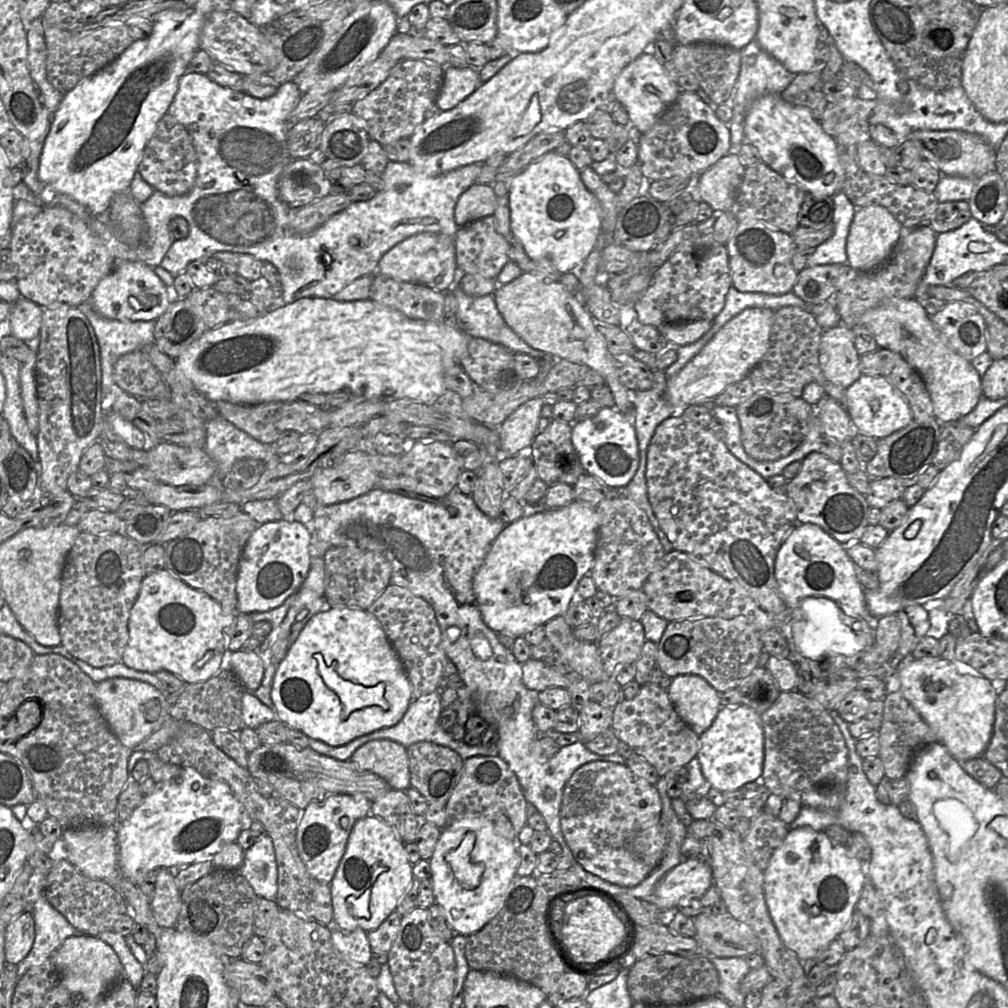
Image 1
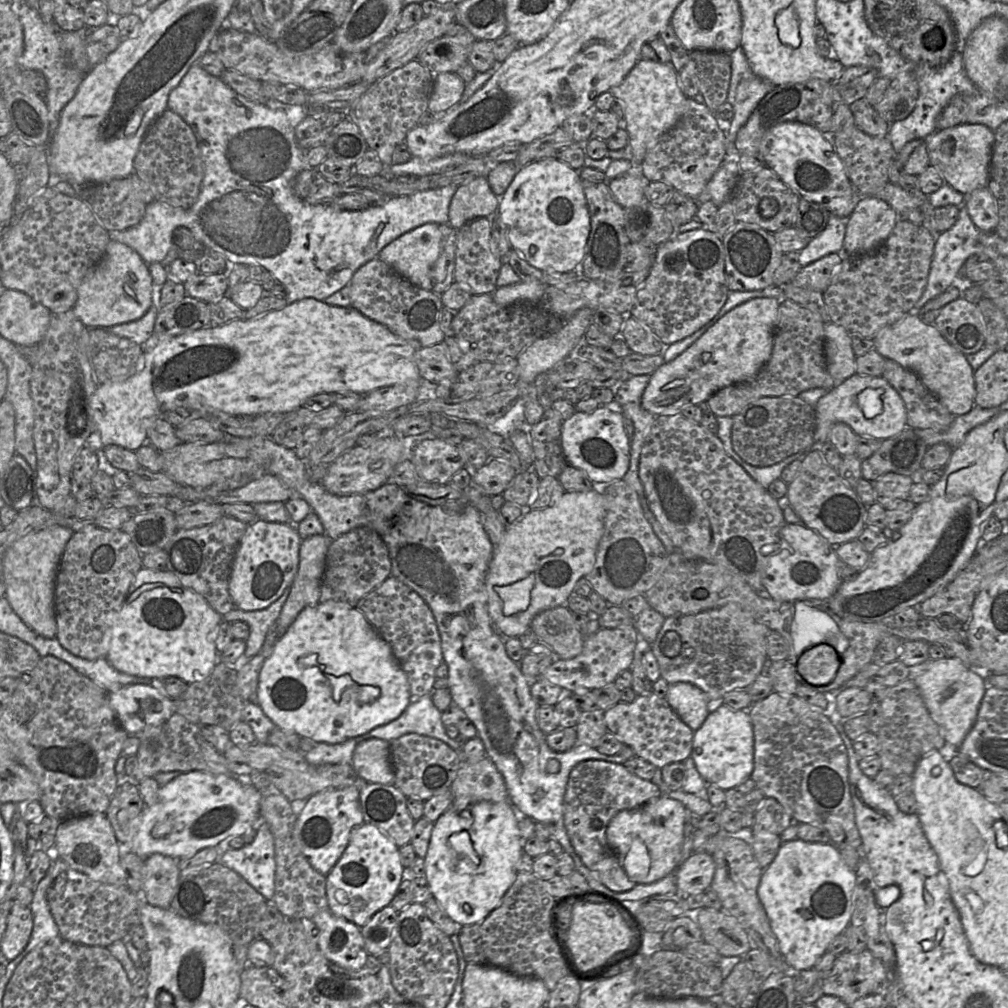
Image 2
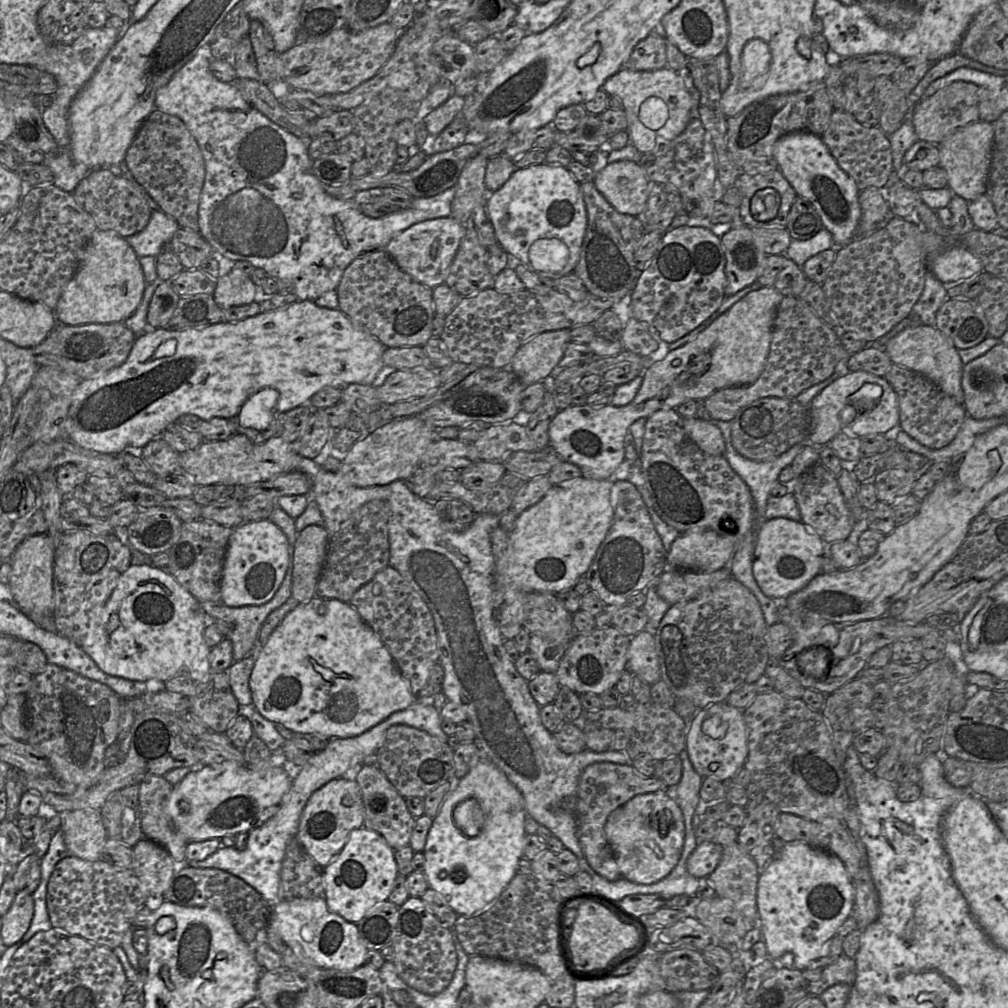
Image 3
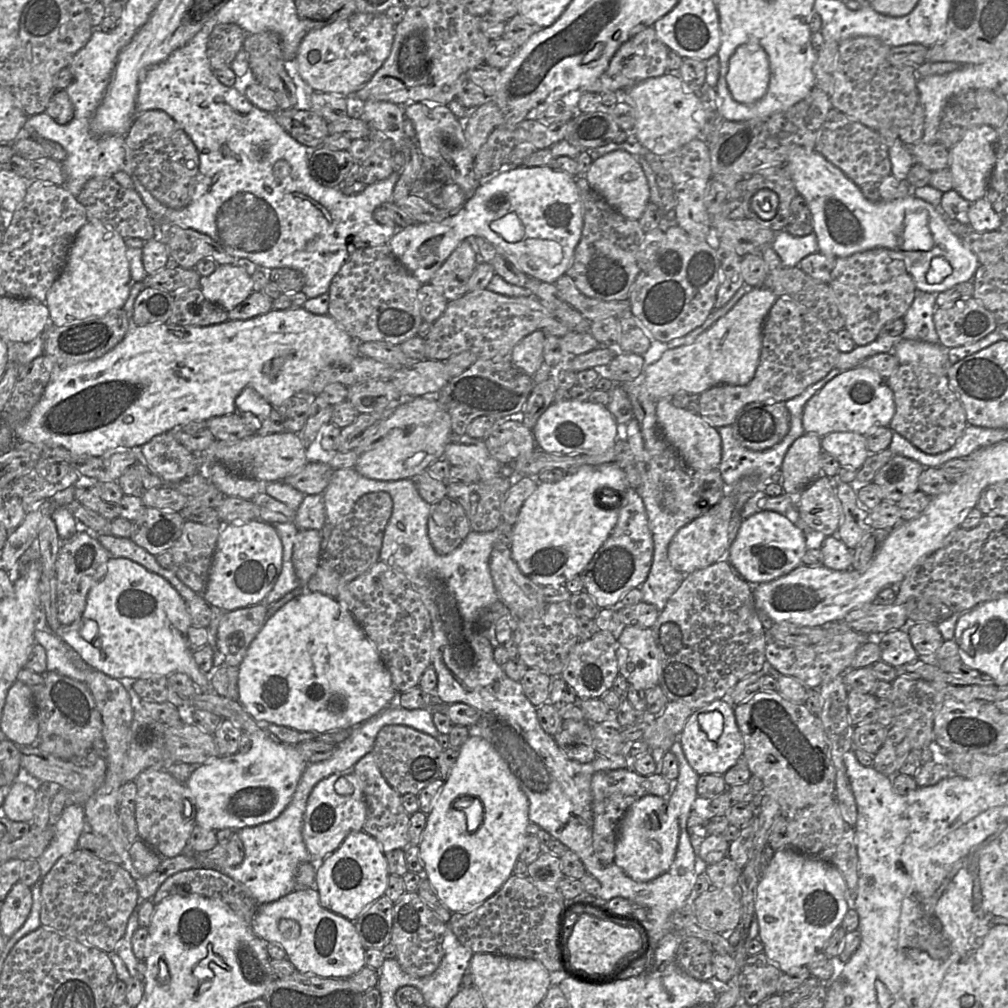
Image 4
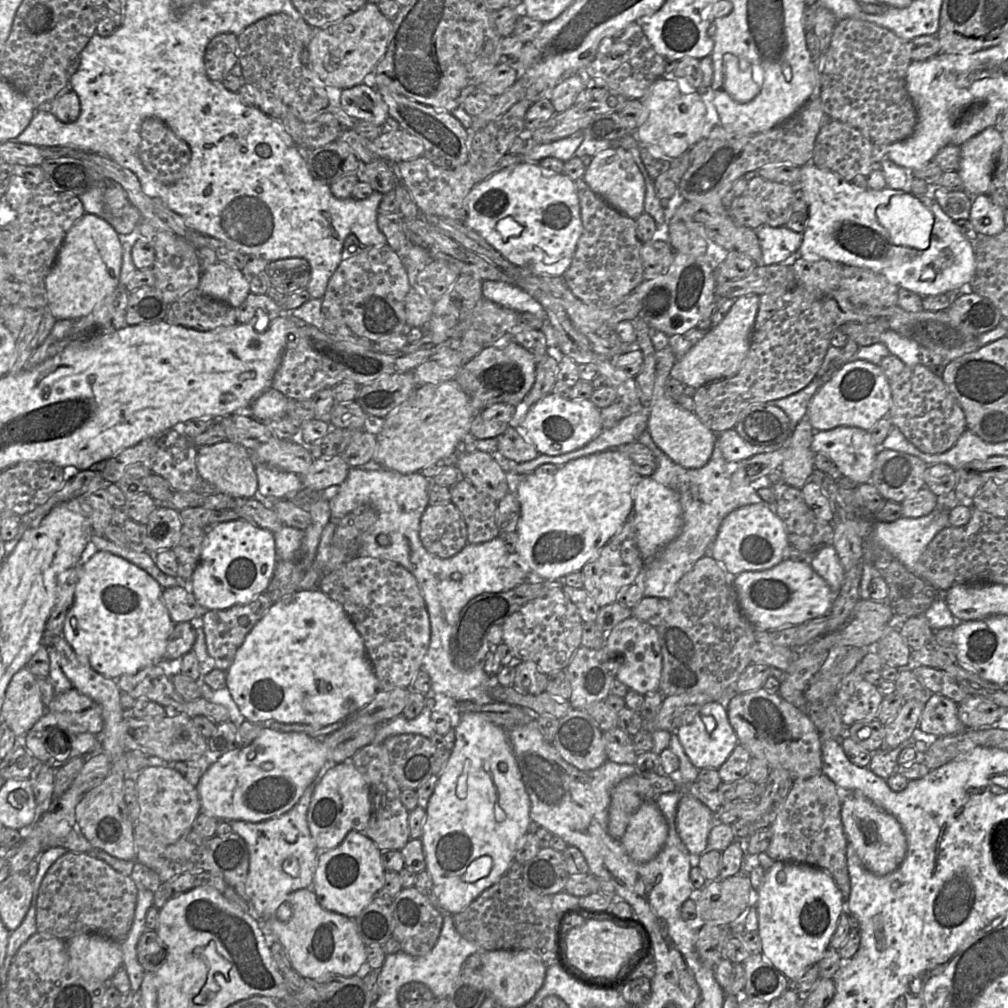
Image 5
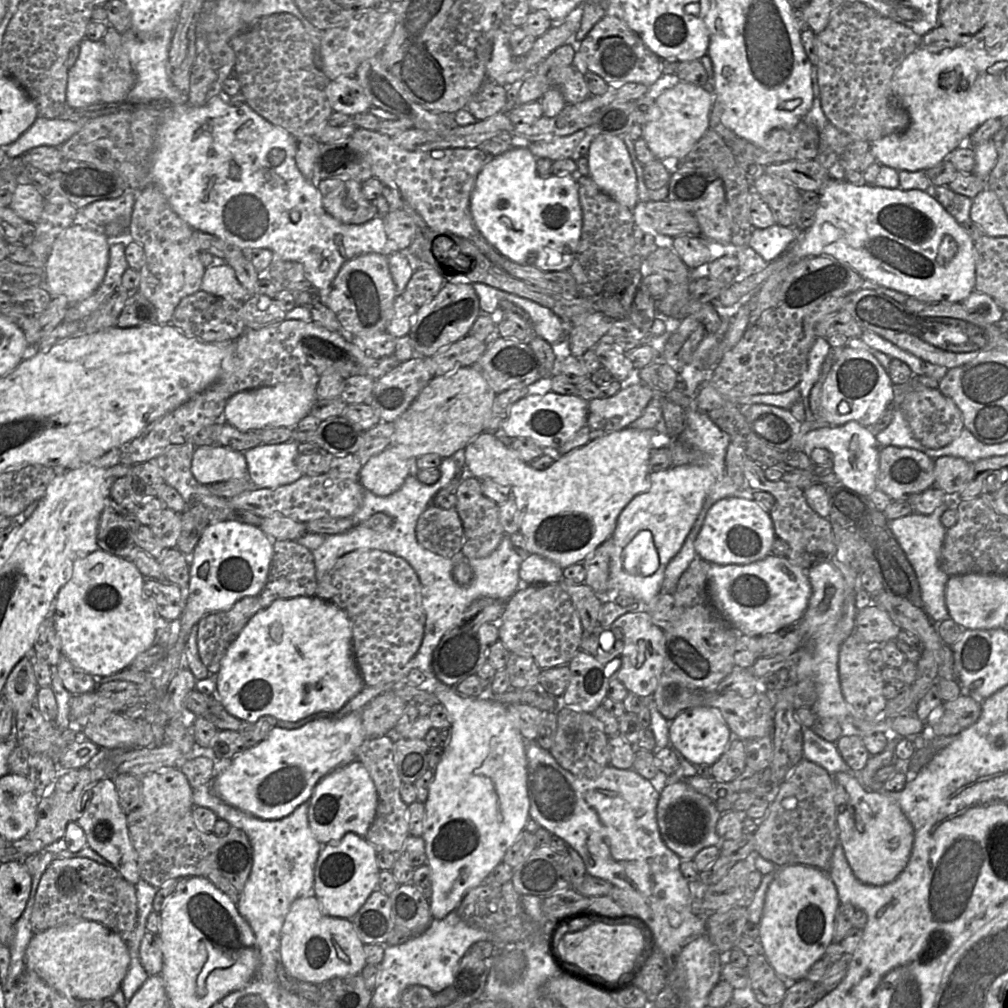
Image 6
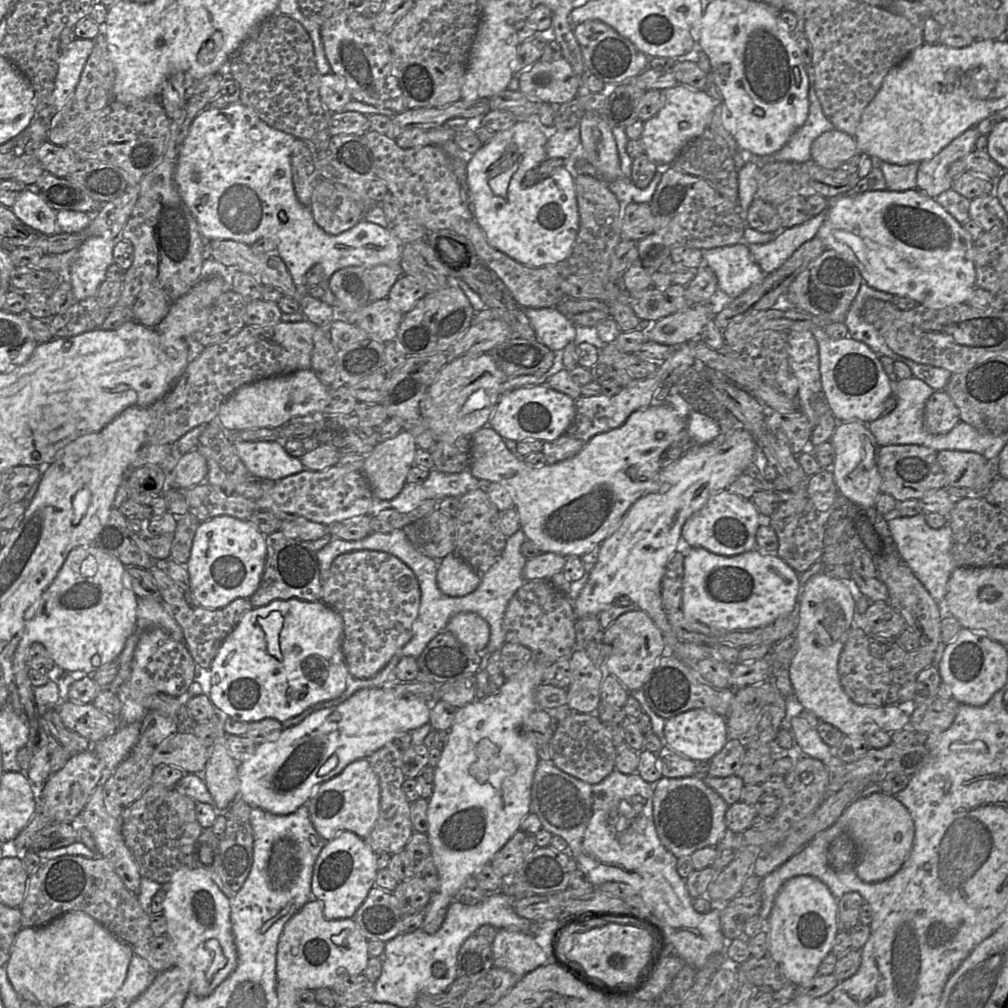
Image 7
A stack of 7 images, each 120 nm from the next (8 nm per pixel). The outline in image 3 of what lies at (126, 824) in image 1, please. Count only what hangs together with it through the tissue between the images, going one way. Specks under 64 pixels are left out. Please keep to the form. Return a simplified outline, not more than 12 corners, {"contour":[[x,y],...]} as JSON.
{"contour":[[201,764],[166,813],[187,841],[249,832],[292,784],[282,766]]}

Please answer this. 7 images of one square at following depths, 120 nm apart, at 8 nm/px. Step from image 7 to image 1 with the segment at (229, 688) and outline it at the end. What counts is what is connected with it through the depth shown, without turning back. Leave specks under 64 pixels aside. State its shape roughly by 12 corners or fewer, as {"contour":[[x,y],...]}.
{"contour":[[325,607],[277,665],[277,719],[343,746],[413,700],[374,615]]}

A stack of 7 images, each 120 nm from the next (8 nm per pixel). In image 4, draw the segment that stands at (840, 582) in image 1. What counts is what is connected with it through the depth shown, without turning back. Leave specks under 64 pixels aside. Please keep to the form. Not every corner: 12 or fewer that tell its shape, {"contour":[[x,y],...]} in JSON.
{"contour":[[785,515],[742,519],[726,560],[749,584],[800,566],[806,536]]}

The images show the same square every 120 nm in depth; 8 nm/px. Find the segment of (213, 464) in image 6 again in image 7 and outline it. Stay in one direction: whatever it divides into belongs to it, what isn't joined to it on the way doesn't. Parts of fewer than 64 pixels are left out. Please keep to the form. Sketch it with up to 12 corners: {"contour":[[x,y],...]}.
{"contour":[[193,449],[169,473],[168,488],[204,483],[206,459]]}

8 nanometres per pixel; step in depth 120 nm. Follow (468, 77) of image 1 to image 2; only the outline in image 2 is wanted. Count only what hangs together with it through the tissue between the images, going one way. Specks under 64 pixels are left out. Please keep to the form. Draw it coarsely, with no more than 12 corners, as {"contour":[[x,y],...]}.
{"contour":[[435,74],[428,110],[445,112],[461,102],[466,83]]}

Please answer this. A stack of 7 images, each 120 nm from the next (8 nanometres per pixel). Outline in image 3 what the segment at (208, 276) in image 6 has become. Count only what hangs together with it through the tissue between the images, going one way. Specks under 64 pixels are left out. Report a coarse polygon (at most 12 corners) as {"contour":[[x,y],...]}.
{"contour":[[233,268],[216,280],[212,296],[229,308],[257,301],[260,289]]}

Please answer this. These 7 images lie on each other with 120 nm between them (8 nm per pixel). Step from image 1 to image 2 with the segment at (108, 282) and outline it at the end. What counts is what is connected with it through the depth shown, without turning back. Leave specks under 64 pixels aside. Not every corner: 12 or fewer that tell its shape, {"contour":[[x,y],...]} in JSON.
{"contour":[[114,240],[86,274],[72,310],[88,328],[141,318],[148,264]]}

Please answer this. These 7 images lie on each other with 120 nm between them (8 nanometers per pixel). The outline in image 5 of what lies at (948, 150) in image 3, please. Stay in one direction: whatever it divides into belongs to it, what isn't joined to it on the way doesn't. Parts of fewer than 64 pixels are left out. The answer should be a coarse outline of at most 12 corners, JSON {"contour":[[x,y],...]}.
{"contour":[[988,127],[963,143],[964,191],[987,194],[1002,146]]}

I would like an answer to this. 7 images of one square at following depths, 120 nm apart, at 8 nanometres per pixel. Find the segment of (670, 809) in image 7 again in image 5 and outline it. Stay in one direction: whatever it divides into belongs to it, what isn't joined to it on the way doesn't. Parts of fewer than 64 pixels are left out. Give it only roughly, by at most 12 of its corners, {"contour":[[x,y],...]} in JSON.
{"contour":[[691,794],[676,829],[692,855],[707,849],[716,814]]}

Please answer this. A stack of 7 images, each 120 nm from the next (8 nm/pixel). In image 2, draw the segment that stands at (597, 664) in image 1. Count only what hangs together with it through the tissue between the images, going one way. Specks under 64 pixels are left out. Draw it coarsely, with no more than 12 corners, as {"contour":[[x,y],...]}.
{"contour":[[564,605],[539,612],[530,629],[556,658],[571,659],[585,635]]}

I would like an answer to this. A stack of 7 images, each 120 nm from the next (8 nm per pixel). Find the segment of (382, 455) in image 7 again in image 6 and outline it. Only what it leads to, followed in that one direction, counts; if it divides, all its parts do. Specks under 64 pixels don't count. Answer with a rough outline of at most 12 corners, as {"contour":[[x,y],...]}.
{"contour":[[390,445],[363,464],[364,489],[388,496],[412,473],[413,460]]}

